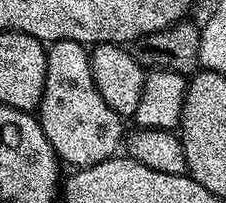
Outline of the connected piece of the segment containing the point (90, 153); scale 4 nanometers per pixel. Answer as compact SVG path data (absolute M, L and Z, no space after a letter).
M58 40L47 47L47 52L46 84L38 107L40 127L46 140L50 140L57 159L61 163L69 162L72 168L105 162L119 151L116 150L119 146L121 149L126 129L120 114L102 100L94 84L88 63L89 51L74 40Z

